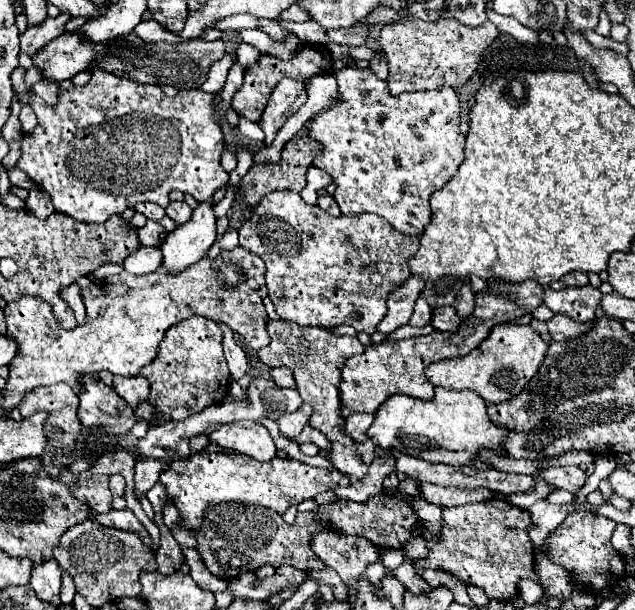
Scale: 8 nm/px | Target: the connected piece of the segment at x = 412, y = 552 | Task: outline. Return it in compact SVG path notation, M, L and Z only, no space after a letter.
M416 536L416 538L412 538L412 540L404 546L404 552L406 552L410 558L424 558L424 556L428 554L428 548L426 548L426 542L424 542L420 536Z

